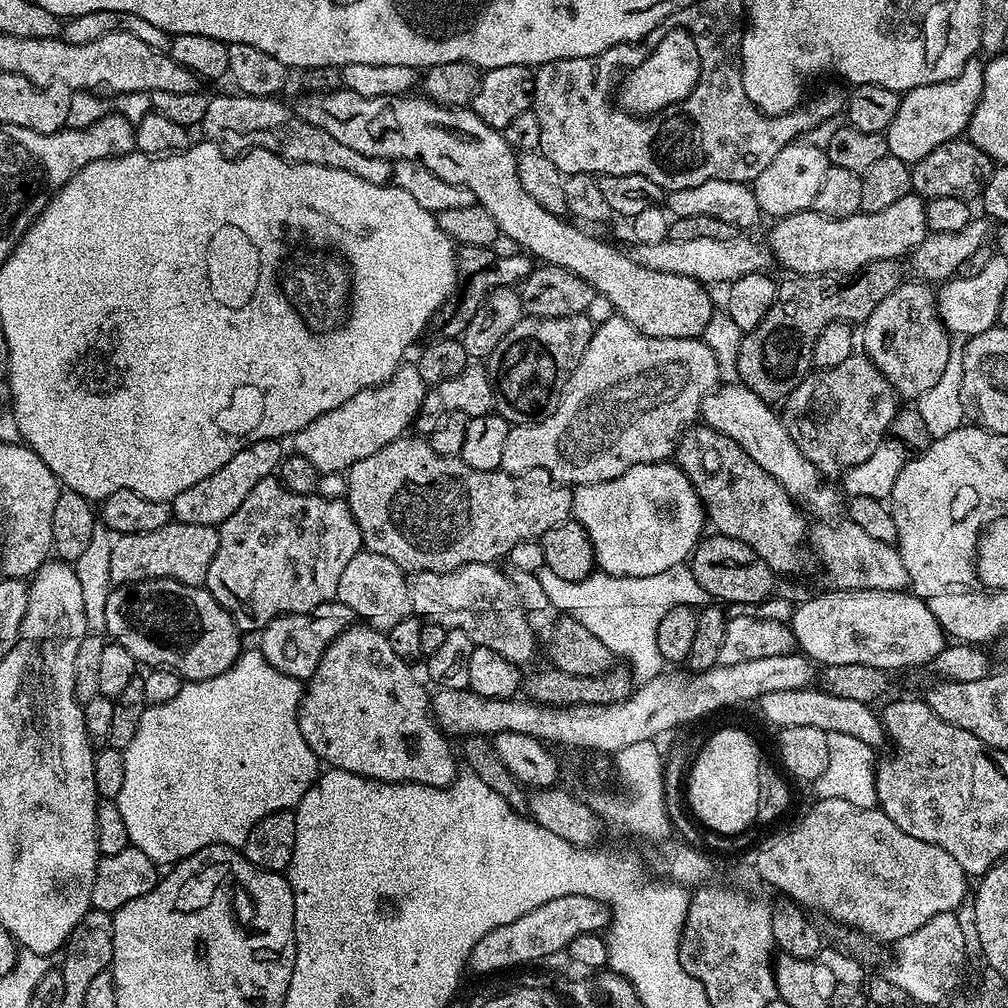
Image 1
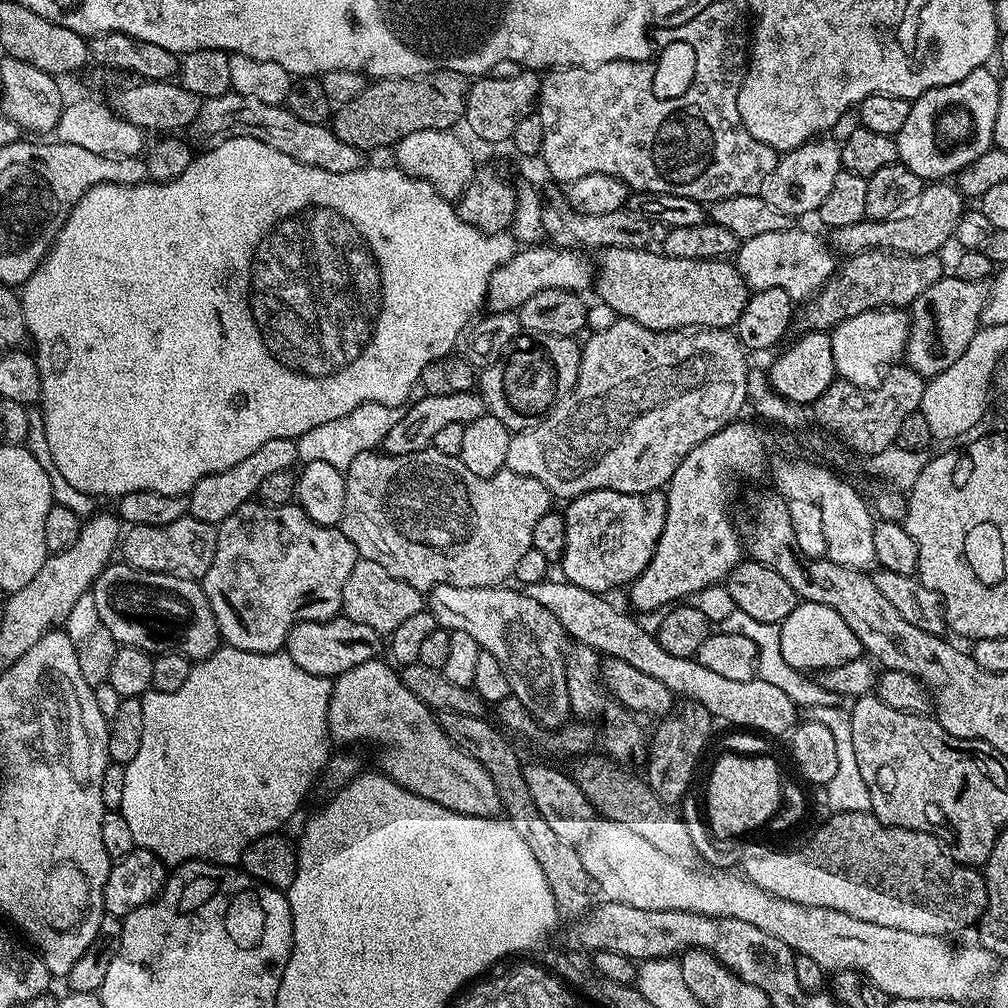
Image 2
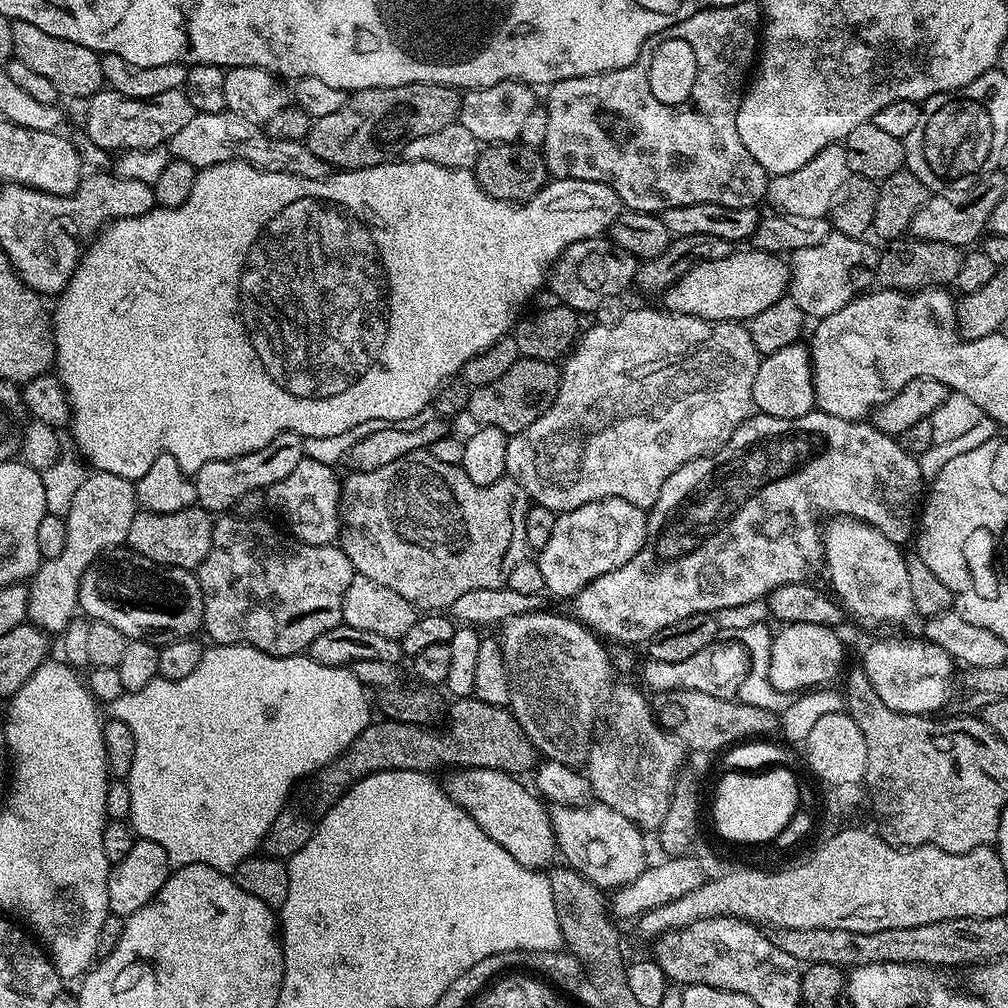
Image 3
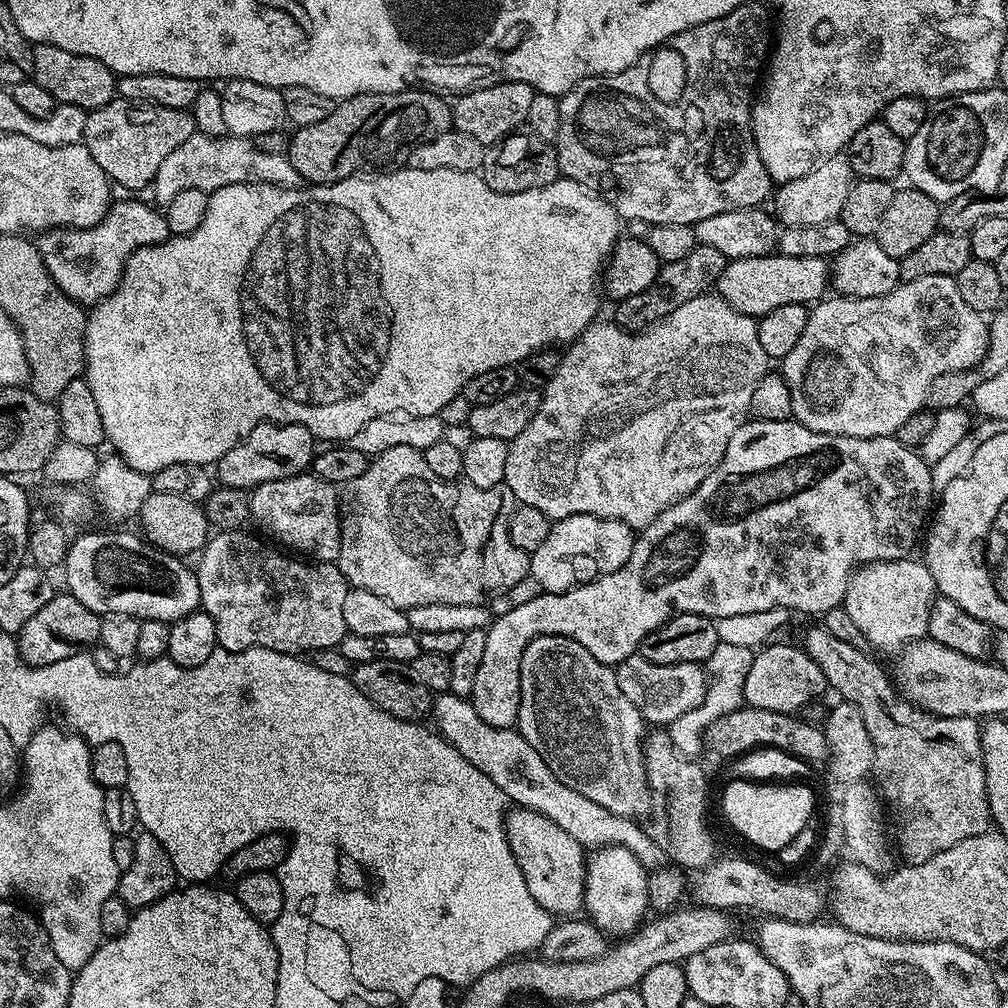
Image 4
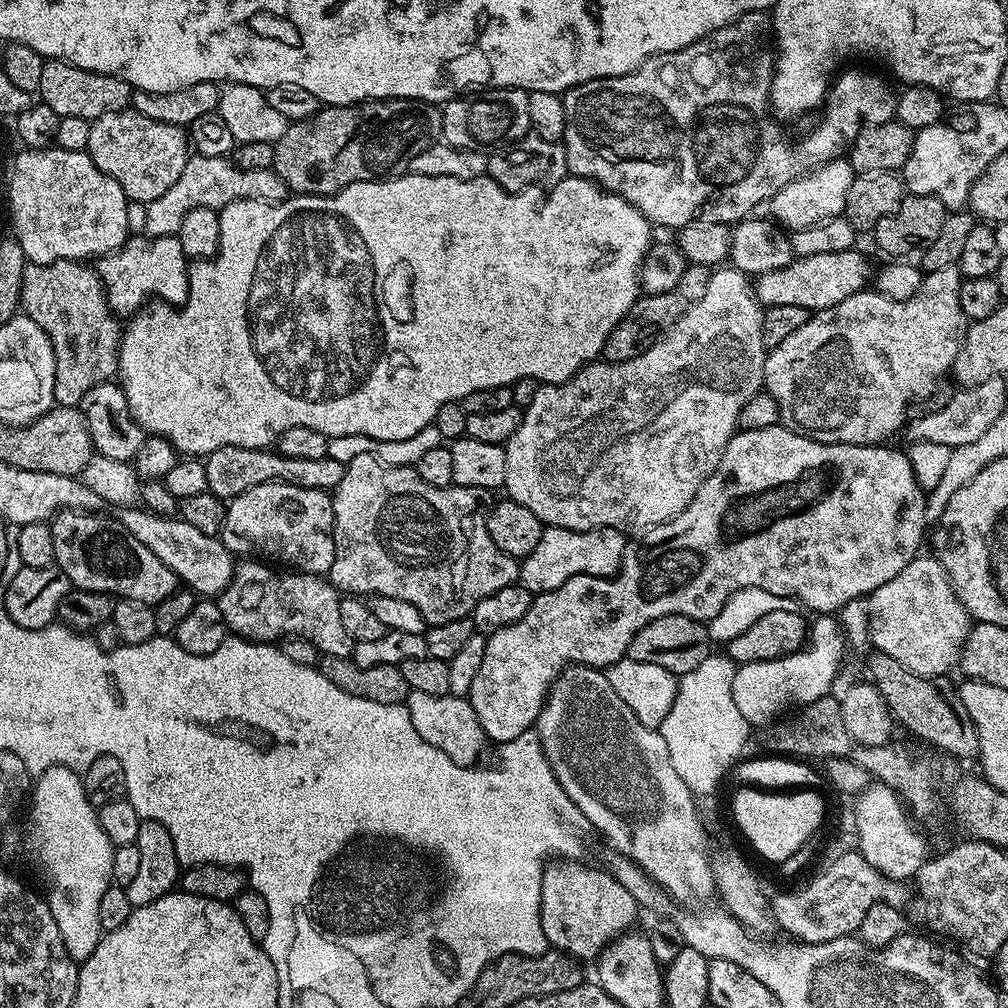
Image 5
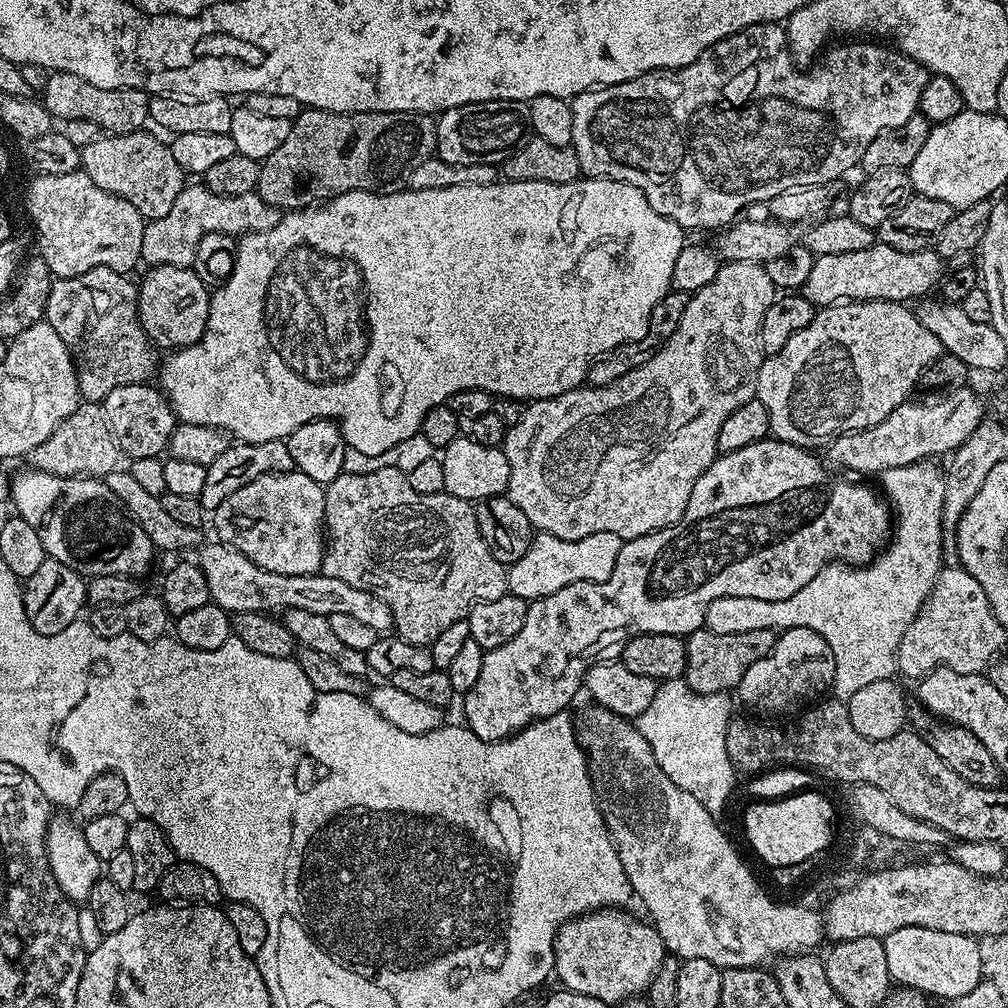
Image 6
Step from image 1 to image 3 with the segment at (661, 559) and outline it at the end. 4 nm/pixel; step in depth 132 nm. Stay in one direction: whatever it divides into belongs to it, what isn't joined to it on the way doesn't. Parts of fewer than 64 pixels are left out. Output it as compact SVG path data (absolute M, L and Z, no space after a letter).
M622 498L586 502L586 506L559 513L550 542L546 542L546 546L538 552L545 589L556 596L575 597L577 592L594 583L602 574L610 574L618 570L618 566L626 566L626 562L630 562L630 558L634 558L644 545L647 533L645 509Z

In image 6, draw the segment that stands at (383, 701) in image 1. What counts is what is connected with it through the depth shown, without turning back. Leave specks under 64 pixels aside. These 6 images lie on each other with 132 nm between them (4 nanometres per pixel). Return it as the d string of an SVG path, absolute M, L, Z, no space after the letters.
M619 907L597 908L582 916L573 916L556 931L552 949L556 955L555 979L560 979L565 989L578 994L590 994L609 1006L619 1006L623 1000L630 1000L647 993L650 982L656 977L658 966L662 966L666 949L658 930L643 919L635 920L630 913Z

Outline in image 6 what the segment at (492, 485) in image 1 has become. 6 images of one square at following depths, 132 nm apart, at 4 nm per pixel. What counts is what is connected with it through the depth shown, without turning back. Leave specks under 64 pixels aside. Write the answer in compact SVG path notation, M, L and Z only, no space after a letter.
M397 468L370 470L370 474L341 472L340 476L334 478L334 482L327 484L324 489L324 523L326 525L326 547L322 565L323 575L339 578L349 586L358 586L358 590L366 590L370 594L382 598L382 602L386 602L386 606L390 606L392 611L392 627L395 635L401 636L403 640L411 644L431 646L434 638L438 638L438 634L442 634L442 630L447 630L449 626L454 626L454 622L465 619L468 611L476 604L494 602L494 598L502 598L508 592L506 565L498 562L490 554L490 550L482 538L482 530L478 530L475 507L469 501L452 496L445 491L438 494L418 494L418 490L414 490L414 486L410 486L408 473L400 472Z

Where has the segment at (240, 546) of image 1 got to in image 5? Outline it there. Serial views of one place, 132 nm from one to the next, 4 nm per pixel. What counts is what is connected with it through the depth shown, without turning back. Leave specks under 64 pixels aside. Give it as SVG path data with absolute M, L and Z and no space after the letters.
M244 558L233 567L230 582L220 593L218 603L233 636L257 642L296 637L310 641L320 654L348 658L354 644L346 630L342 630L341 599L341 593L323 575L277 570L259 559Z

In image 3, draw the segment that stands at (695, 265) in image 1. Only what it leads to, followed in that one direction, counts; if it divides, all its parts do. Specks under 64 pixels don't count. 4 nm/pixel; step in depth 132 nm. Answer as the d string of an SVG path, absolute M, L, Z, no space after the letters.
M833 230L818 246L806 246L790 256L790 295L798 302L805 317L823 318L838 314L842 306L856 299L856 271L868 260L868 248L863 239Z

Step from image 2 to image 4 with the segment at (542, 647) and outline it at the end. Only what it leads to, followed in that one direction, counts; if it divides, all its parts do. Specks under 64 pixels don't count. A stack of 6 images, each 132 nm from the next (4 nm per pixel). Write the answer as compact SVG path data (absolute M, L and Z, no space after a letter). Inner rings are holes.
M539 636L528 643L519 666L516 724L526 742L530 742L530 746L542 754L546 766L550 766L558 782L566 782L570 790L578 790L578 794L590 798L590 802L606 806L610 814L629 818L649 815L654 795L648 786L644 765L646 722L640 717L634 702L630 702L630 698L618 690L615 671L609 665L598 662L598 658L594 658L586 646L571 640L569 636ZM579 684L580 692L572 692Z

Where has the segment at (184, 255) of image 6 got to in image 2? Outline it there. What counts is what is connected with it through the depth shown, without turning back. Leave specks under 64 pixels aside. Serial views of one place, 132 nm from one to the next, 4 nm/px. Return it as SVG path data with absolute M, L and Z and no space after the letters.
M234 91L203 101L198 110L198 118L194 118L194 122L190 122L186 129L186 136L196 146L220 144L229 136L253 136L306 166L330 170L334 174L346 174L350 170L363 168L366 164L365 153L350 146L348 142L342 142L333 134L331 127L302 122L302 118L295 116L287 106L254 102Z

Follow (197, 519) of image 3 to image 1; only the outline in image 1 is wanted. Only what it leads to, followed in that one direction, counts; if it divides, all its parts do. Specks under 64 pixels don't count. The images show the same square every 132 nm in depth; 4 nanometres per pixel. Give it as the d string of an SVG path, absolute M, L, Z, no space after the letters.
M170 522L158 530L120 534L113 539L110 553L110 578L113 585L140 584L143 580L177 580L183 584L203 585L210 562L218 550L220 533L213 526L194 526Z

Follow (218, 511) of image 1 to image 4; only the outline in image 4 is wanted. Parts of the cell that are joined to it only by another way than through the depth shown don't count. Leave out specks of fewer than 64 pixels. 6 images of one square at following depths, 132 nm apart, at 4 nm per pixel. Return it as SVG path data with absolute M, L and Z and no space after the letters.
M265 422L254 426L244 440L238 442L214 465L214 476L225 488L251 490L266 482L299 476L309 471L312 458L318 451L318 441L306 426Z

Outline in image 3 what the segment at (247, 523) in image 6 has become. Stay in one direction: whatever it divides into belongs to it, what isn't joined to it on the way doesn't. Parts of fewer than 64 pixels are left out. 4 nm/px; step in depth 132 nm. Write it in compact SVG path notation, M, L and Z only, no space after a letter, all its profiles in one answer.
M305 458L298 462L294 469L282 482L274 482L266 489L268 503L271 511L276 511L282 519L288 523L288 528L293 537L299 540L301 544L331 544L340 535L340 490L341 481L336 480L337 469L333 465L324 465L322 462L312 461Z

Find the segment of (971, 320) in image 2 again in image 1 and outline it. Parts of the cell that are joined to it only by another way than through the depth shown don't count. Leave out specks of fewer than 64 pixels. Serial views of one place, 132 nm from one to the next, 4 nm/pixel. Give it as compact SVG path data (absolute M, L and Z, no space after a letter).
M901 282L897 288L890 290L878 306L874 306L874 314L863 321L864 328L864 348L863 355L874 362L874 366L892 384L897 397L906 399L908 402L915 402L920 399L938 378L942 378L942 370L946 370L946 362L950 362L950 350L954 346L953 337L940 320L940 315L936 313L936 292L924 282Z

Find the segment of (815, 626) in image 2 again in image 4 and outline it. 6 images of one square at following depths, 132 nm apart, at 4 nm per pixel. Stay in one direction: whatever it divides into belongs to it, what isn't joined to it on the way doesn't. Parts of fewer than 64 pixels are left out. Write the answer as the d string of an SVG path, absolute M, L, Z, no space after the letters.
M769 643L752 657L750 674L744 683L744 704L758 710L774 710L789 714L799 713L803 704L826 692L824 675L820 664L804 652L803 647L792 644Z

